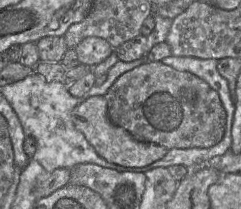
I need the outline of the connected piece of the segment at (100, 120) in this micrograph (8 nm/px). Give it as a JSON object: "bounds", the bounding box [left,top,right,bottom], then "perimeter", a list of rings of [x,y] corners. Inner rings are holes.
{"bounds":[72,96,168,167],"perimeter":[[[92,96],[72,110],[72,120],[93,146],[95,151],[108,162],[129,167],[144,167],[162,159],[168,149],[155,143],[136,140],[127,130],[113,124],[108,116],[107,101],[104,96]]]}

